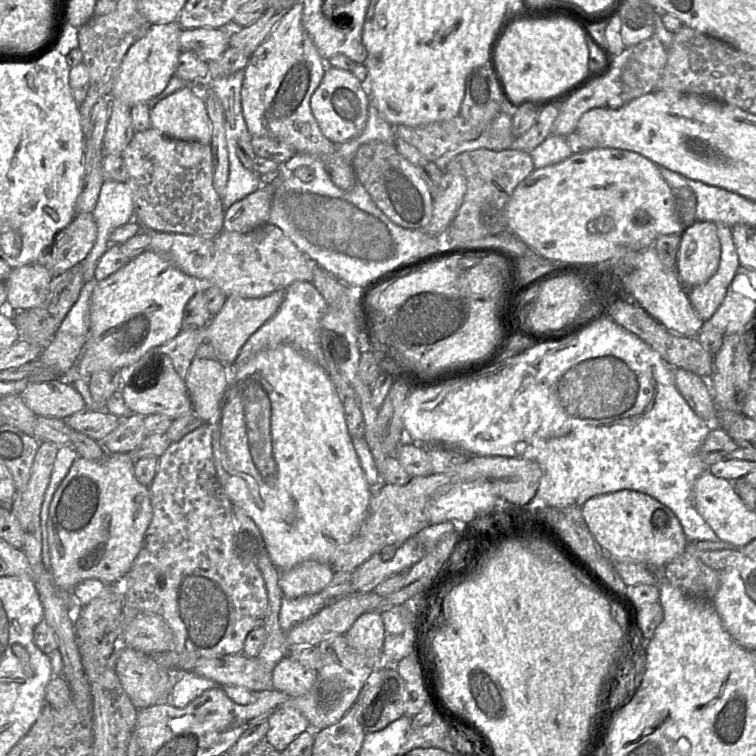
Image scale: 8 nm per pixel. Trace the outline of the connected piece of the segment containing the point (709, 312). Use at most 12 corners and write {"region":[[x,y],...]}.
{"region":[[716,224],[719,266],[686,290],[703,321],[721,305],[740,266],[731,228]]}

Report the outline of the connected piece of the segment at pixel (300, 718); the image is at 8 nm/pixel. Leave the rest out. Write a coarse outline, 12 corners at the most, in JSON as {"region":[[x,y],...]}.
{"region":[[281,706],[268,718],[266,739],[284,751],[307,719]]}

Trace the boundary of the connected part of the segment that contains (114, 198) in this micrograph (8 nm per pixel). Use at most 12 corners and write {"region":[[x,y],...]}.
{"region":[[104,179],[92,212],[97,239],[81,262],[84,283],[110,245],[110,235],[133,219],[126,182]]}

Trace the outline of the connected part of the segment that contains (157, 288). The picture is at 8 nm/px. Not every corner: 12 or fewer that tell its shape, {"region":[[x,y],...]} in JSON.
{"region":[[147,249],[96,282],[80,378],[182,330],[199,287]]}

